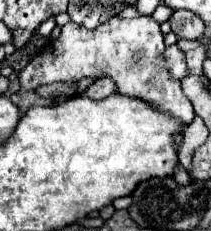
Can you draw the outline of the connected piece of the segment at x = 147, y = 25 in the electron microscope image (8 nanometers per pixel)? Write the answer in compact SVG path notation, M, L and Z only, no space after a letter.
M113 16L95 30L67 22L61 28L61 34L55 40L49 40L43 50L29 60L29 64L19 72L19 78L23 88L35 90L37 86L49 82L109 76L115 80L121 94L149 102L149 106L177 118L183 126L189 126L193 122L193 104L183 94L181 82L173 80L165 70L165 62L161 58L163 50L163 34L151 16L137 16L131 20Z

